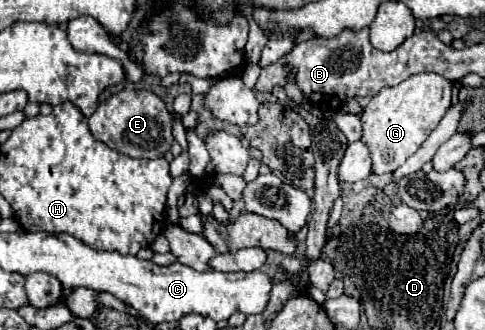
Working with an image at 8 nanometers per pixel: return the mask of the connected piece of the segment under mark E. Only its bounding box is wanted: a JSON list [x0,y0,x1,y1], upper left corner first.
[88,90,174,158]

